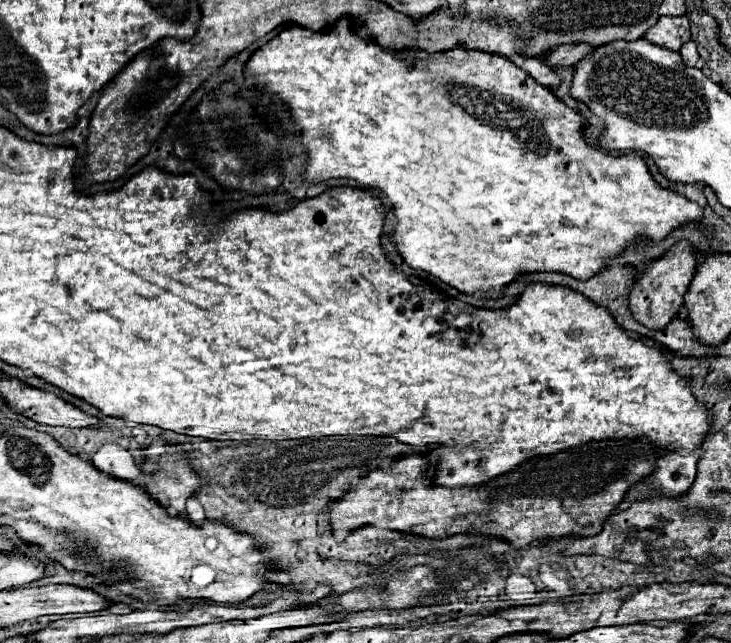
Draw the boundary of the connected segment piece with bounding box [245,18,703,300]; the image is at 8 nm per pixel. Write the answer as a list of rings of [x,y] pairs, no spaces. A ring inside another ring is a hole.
[[[341,18],[333,28],[327,28],[323,32],[313,32],[301,26],[291,26],[283,30],[279,36],[275,36],[249,58],[245,66],[245,76],[249,84],[253,84],[259,90],[269,90],[277,94],[291,108],[291,114],[303,132],[303,144],[309,150],[309,182],[317,184],[327,182],[331,178],[353,178],[363,186],[379,190],[389,200],[399,218],[393,242],[411,268],[433,274],[445,284],[457,288],[461,294],[479,294],[483,298],[497,300],[505,296],[505,286],[511,284],[519,274],[561,272],[577,280],[589,280],[593,278],[593,274],[603,272],[615,256],[625,252],[625,248],[639,244],[641,238],[655,244],[667,238],[675,228],[689,222],[699,222],[703,218],[703,208],[697,202],[691,202],[679,192],[663,188],[653,180],[641,154],[631,152],[625,156],[613,156],[601,152],[599,148],[593,148],[583,136],[587,120],[579,112],[565,106],[549,88],[537,84],[525,70],[515,66],[511,60],[499,54],[465,48],[455,48],[437,54],[421,50],[383,50],[373,40],[363,40],[357,34],[355,24],[351,22],[351,18]]]

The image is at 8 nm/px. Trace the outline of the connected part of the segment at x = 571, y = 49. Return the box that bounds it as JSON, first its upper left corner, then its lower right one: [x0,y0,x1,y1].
[547,44,595,66]

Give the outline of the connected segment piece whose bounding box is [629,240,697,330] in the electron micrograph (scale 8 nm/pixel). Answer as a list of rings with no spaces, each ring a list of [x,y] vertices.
[[[683,240],[675,244],[663,258],[655,260],[649,266],[651,268],[647,268],[647,272],[635,282],[629,298],[629,306],[637,322],[645,324],[651,330],[665,330],[665,326],[677,316],[679,308],[683,306],[683,296],[689,290],[689,284],[695,276],[697,260],[695,260],[695,254],[691,252],[689,242]]]

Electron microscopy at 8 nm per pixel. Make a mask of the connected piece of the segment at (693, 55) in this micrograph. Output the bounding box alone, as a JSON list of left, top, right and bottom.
[679,40,699,66]

